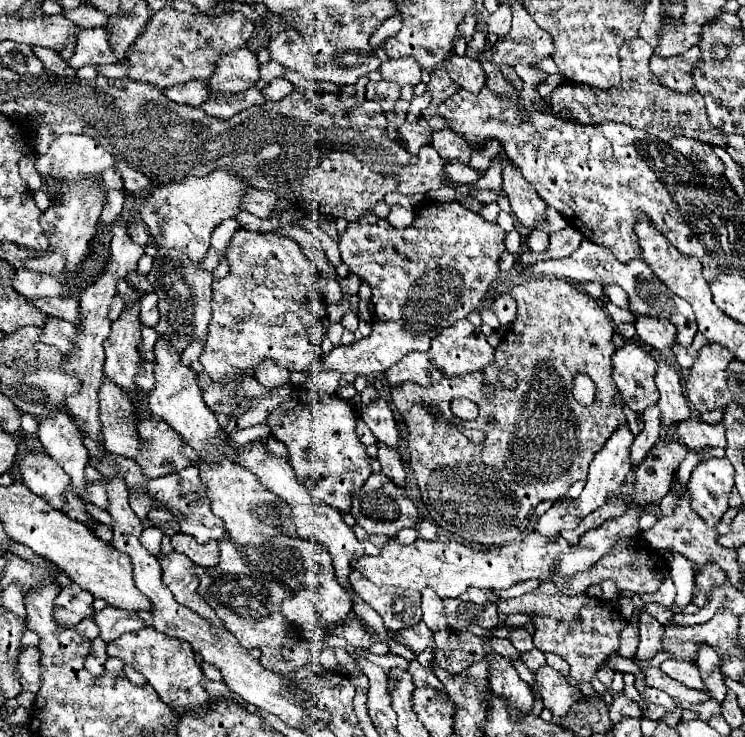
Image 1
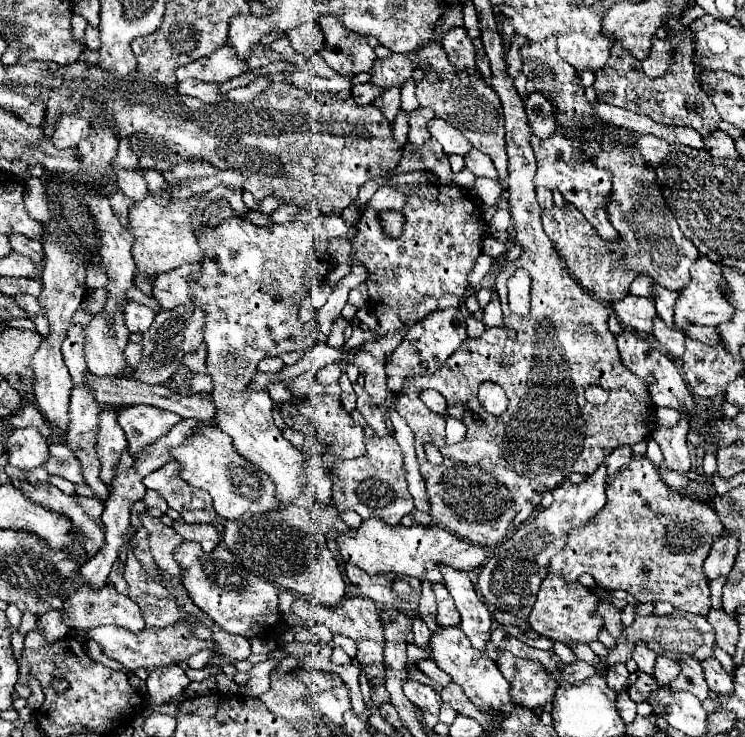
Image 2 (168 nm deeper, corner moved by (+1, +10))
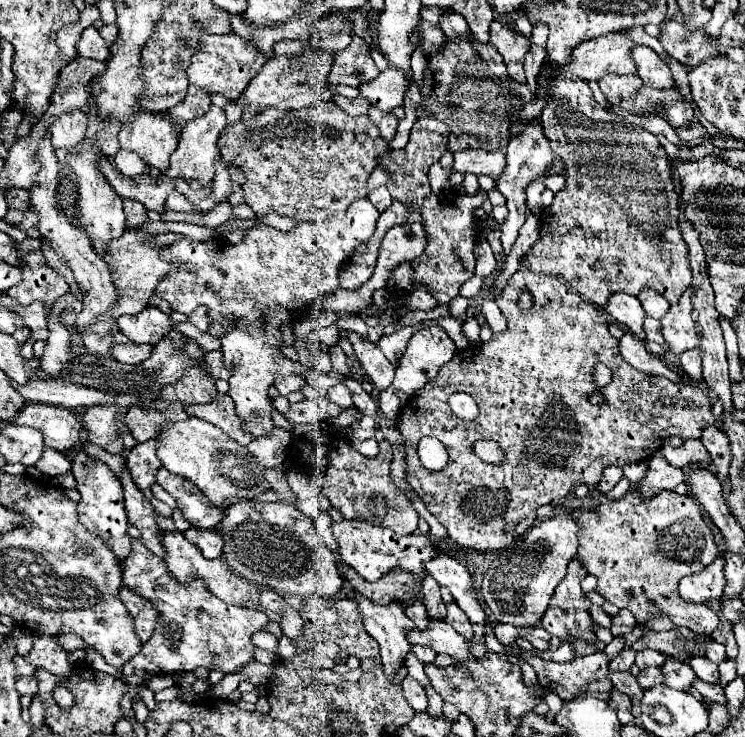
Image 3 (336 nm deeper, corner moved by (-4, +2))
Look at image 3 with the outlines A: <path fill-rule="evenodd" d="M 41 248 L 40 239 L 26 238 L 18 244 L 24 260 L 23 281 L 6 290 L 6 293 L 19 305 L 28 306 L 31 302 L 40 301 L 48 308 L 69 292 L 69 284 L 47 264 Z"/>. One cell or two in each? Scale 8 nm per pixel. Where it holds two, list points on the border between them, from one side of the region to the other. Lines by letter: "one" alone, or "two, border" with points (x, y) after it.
A: one

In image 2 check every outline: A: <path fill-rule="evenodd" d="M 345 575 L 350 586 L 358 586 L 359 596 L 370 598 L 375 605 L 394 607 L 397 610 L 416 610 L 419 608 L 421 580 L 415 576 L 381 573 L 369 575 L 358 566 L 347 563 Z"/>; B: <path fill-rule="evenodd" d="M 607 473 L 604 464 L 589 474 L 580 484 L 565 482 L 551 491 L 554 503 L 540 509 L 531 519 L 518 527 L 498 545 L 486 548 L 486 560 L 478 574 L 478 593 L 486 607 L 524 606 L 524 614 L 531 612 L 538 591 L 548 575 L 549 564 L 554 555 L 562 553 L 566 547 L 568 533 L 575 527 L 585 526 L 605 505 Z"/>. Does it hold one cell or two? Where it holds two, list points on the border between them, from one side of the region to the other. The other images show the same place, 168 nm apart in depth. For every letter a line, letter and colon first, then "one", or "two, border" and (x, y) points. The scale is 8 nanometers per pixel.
A: one
B: one

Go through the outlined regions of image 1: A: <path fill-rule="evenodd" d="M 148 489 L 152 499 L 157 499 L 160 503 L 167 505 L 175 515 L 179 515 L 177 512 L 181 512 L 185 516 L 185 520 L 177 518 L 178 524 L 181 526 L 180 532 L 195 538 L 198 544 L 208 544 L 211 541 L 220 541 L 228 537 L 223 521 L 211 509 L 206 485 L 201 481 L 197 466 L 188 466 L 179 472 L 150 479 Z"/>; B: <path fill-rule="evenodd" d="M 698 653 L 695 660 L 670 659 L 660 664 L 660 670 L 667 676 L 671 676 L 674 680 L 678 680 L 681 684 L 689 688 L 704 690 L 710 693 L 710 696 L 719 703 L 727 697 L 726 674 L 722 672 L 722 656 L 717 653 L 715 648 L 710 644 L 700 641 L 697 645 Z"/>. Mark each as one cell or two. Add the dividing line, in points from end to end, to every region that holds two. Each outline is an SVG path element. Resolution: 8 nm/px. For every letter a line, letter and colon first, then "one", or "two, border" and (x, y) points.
A: one
B: two, border (695, 660), (699, 675), (704, 681), (704, 689)

